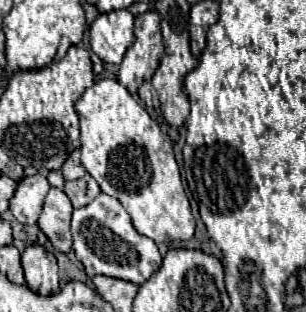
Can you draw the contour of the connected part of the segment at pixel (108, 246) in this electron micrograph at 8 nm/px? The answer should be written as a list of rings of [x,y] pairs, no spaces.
[[[99,193],[89,205],[73,211],[71,233],[75,239],[75,257],[83,263],[83,269],[89,277],[107,275],[113,279],[143,285],[163,261],[155,241],[145,235],[139,235],[123,205],[107,193]]]

